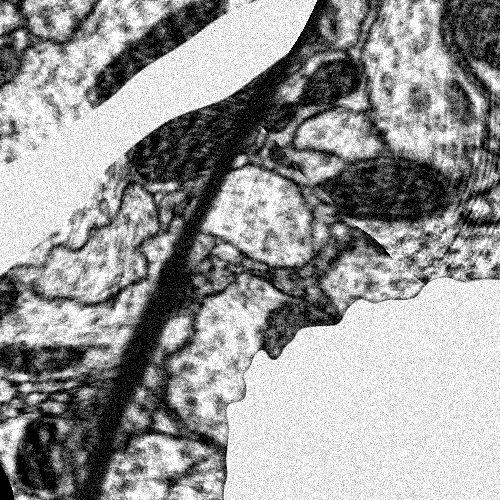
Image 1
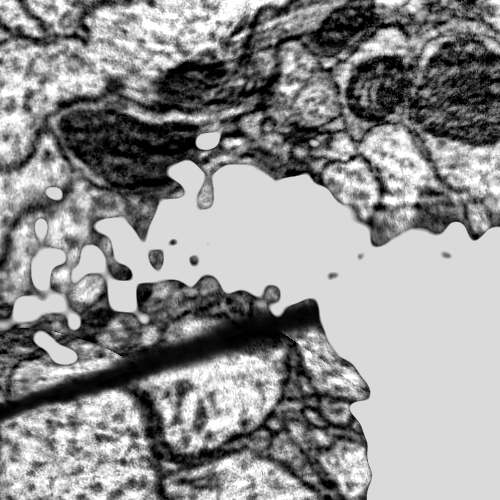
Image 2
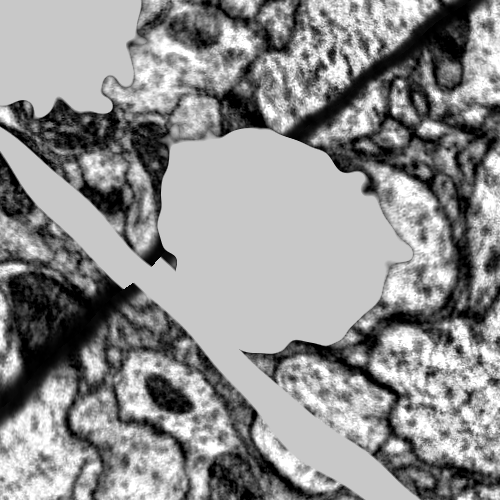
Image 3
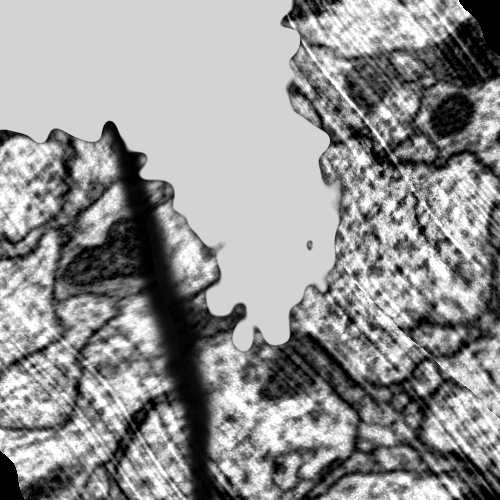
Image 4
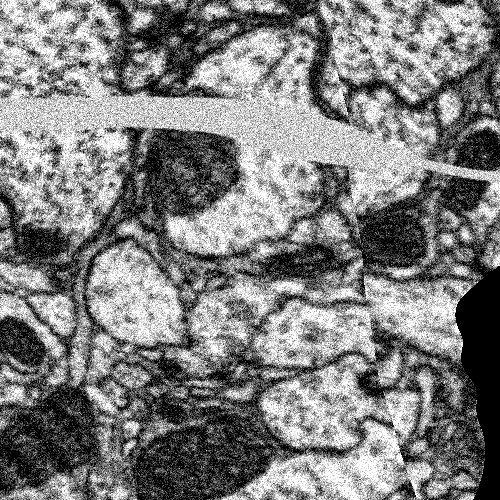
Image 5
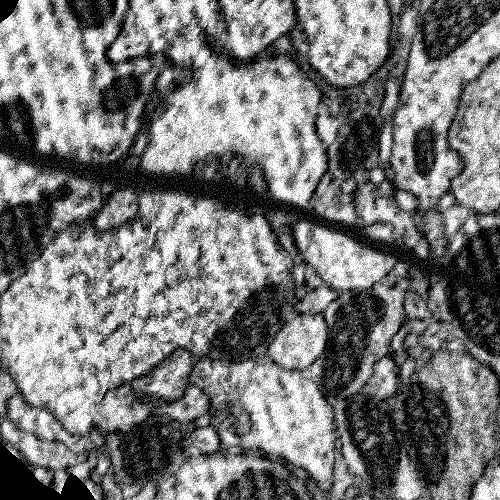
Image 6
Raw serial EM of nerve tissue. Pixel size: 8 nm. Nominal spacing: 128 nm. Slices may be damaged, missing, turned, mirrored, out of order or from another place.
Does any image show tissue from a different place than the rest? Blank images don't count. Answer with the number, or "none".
none

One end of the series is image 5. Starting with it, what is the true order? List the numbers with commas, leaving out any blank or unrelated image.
5, 1, 6, 3, 2, 4

